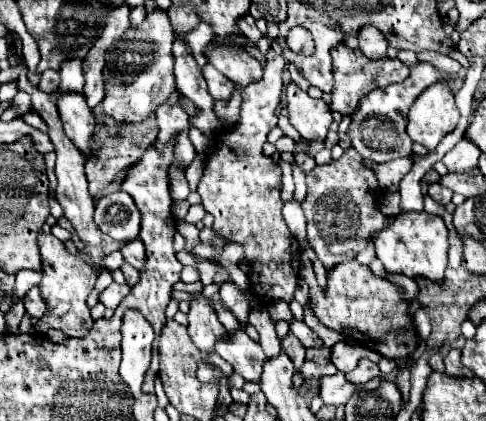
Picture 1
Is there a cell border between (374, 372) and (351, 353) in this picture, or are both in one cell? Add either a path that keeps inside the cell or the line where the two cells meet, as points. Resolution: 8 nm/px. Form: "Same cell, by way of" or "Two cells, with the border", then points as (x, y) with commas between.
Two cells, with the border (345, 375), (356, 368), (361, 359), (367, 358), (378, 364)

